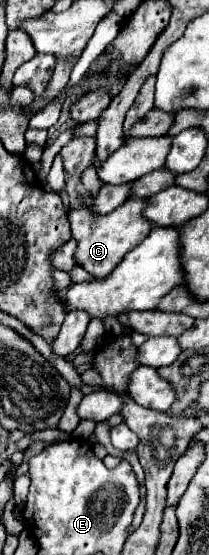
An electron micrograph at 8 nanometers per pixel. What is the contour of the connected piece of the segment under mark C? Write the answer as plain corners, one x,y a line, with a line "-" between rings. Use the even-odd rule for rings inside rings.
129,198
123,206
119,206
117,210
105,216
97,216
85,210
71,210
69,212
71,236
77,240
75,262
83,266
87,272
91,272
95,278
109,276
123,260
123,256
131,252
141,240
145,240
145,236
155,228
153,224
149,224
149,220
145,220
145,216
141,216
141,212
145,210
145,204
147,200

